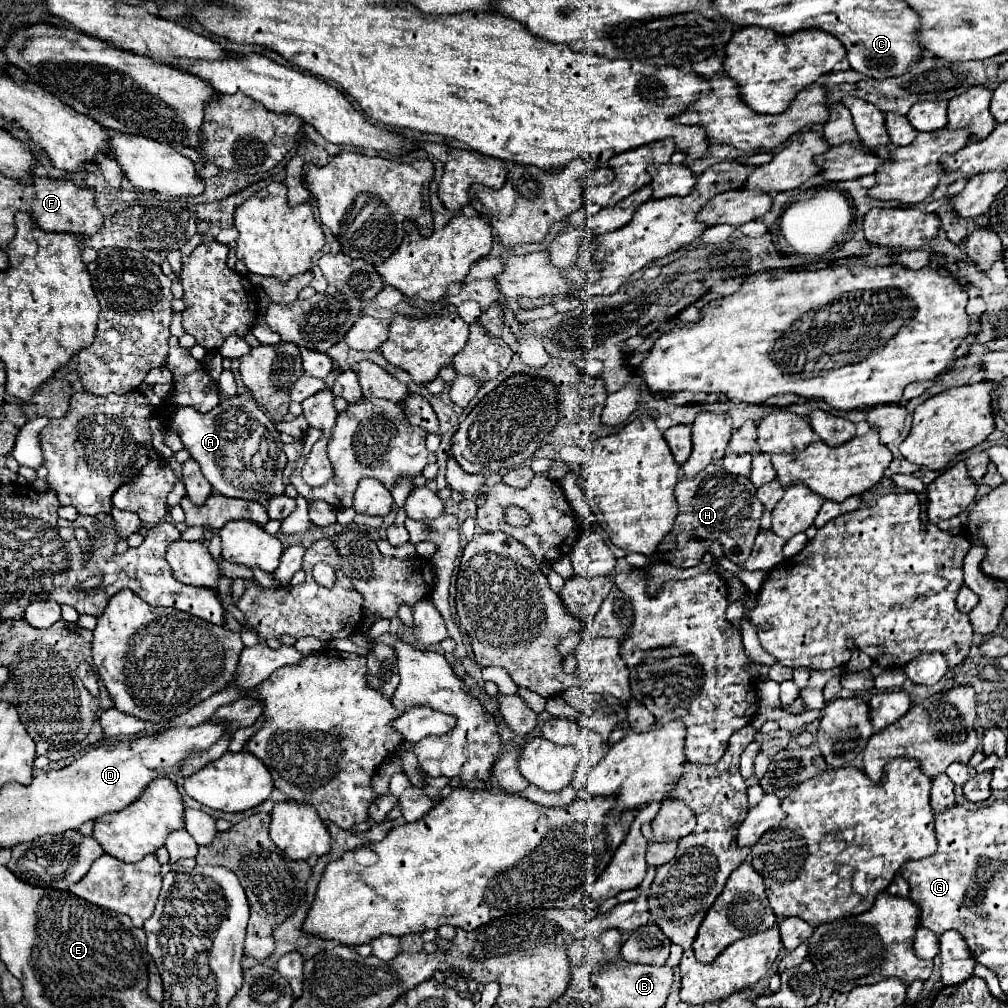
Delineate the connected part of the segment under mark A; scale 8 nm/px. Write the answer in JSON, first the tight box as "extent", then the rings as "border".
{"extent":[167,395,287,505],"border":[[[251,395],[227,397],[209,413],[201,413],[193,407],[179,407],[167,415],[167,427],[181,437],[185,449],[197,459],[215,493],[267,505],[271,495],[281,495],[285,491],[281,475],[287,457],[283,453],[281,433]]]}

